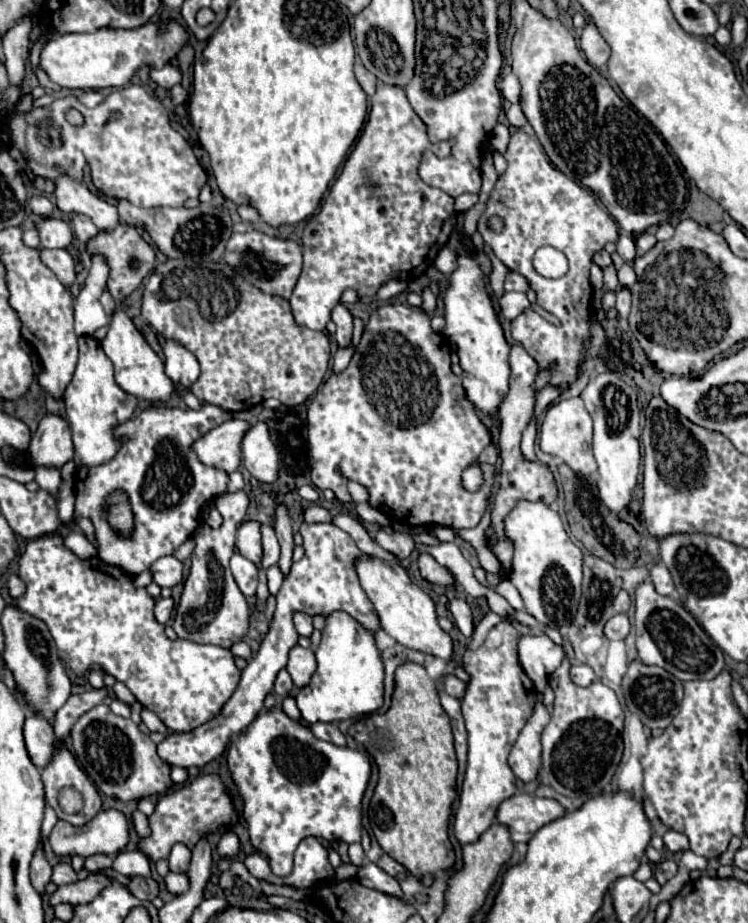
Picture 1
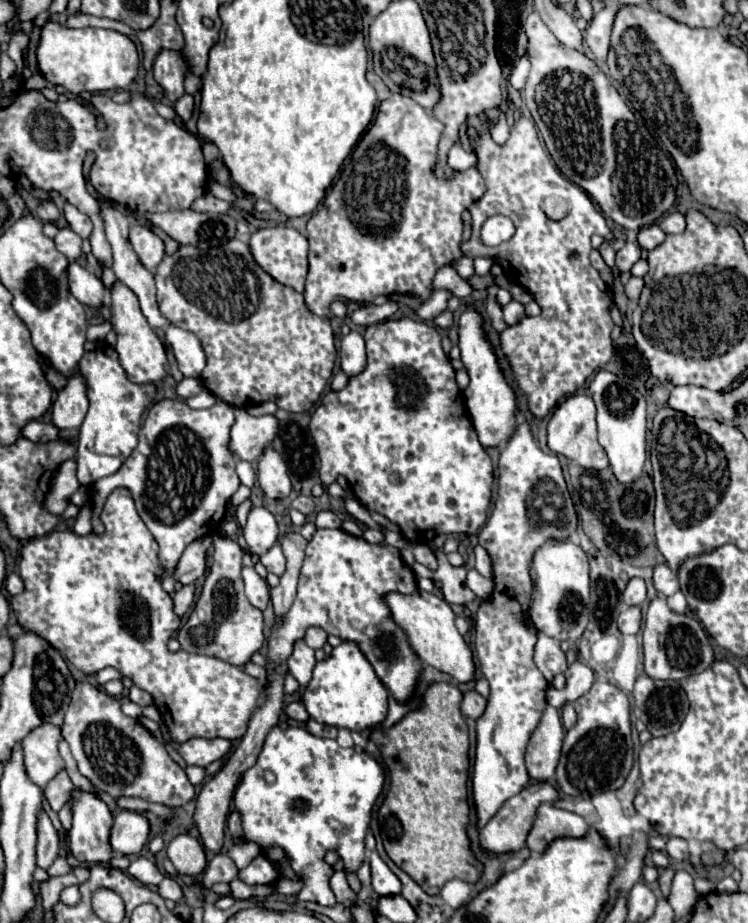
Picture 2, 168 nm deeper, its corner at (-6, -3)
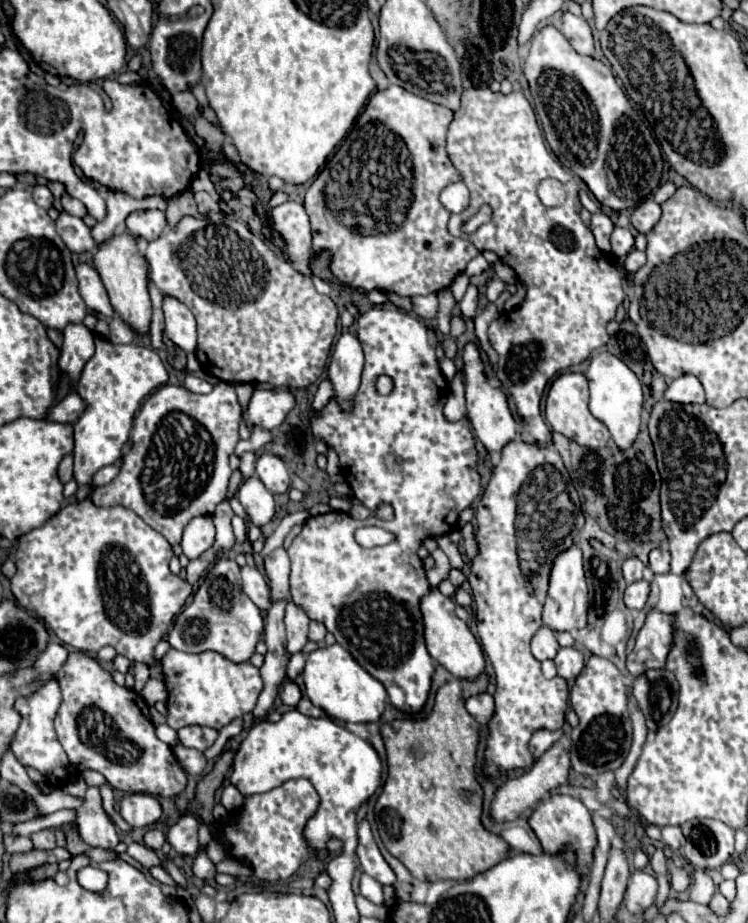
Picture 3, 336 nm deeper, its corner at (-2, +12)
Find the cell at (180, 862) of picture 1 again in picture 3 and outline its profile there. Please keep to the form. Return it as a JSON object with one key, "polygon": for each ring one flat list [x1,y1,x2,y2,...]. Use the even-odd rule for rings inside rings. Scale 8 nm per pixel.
{"polygon":[[192,815,180,817,178,823,170,827,166,839,178,853,196,855,200,849,200,845,198,845,198,819]]}

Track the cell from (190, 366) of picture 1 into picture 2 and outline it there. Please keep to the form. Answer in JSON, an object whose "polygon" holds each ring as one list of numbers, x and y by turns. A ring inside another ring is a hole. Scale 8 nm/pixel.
{"polygon":[[168,326,166,328,166,342,172,346,172,352,178,360,178,368,186,378,200,378,204,366,206,366,206,356,204,350,198,342,198,338,182,328]]}

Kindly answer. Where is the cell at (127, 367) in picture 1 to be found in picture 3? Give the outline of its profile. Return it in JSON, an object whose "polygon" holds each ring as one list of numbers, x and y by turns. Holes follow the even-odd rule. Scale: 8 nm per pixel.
{"polygon":[[128,231,114,233,110,239,98,243,92,257,94,269,98,271,116,313,132,325,136,333,148,333,148,321,152,317,150,295,148,295,148,261,138,247,138,237]]}

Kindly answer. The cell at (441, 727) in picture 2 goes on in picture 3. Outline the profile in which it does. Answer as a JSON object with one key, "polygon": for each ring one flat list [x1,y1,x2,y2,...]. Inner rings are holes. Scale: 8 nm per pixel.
{"polygon":[[480,675,478,681,460,681,460,679,450,679,446,685,442,685,436,693,436,703,434,703,434,709,432,713,426,717,426,719,398,719,398,721,392,721,392,723,386,723,382,725,382,737,384,737,384,745,386,745,386,751,388,751,388,779,384,783,384,789,382,789,382,795,378,797,376,801,376,823,378,823,378,833,380,833,380,839,384,843,384,847,404,863,404,867,420,881,442,881,442,879,454,879,454,881,464,881,464,879,472,879,474,875,494,867,498,861,506,859,510,855,510,847,508,843,496,835,496,833,490,833,488,829,484,829,480,817,482,817,482,799,484,799,484,791,482,791,482,785,478,783,476,779,476,751,478,751,478,743,480,743,480,723,466,711,464,703,466,699,478,695,478,693,484,693,488,687,488,675],[434,825,434,831,430,831,428,827]]}

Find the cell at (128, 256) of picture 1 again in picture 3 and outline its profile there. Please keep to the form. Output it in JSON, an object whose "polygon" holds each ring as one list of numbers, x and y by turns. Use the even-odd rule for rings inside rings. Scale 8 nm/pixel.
{"polygon":[[158,209,134,211,126,219,128,231,146,241,154,241,156,237,160,237,160,233,166,229,166,225,168,225,166,215,164,215,164,211,158,211]]}

